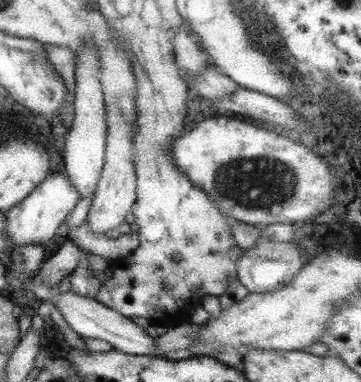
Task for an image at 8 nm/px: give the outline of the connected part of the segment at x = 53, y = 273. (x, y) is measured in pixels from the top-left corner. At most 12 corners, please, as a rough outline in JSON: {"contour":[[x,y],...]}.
{"contour":[[70,238],[43,261],[38,275],[50,287],[76,271],[81,248]]}

